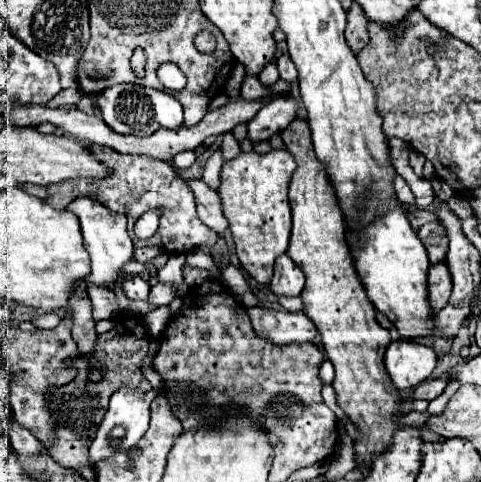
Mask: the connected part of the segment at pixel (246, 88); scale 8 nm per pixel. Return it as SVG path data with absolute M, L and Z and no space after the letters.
M245 75L240 95L245 100L254 100L261 97L270 96L270 91L262 85L258 77Z

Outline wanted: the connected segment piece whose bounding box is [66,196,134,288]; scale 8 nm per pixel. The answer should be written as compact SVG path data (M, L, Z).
M78 196L76 200L72 200L66 210L74 212L80 220L82 226L82 236L84 236L84 248L88 250L90 258L92 258L92 272L86 278L86 286L110 286L114 282L120 280L122 276L122 266L132 260L134 254L134 244L126 232L126 216L112 212L110 208L106 208L104 204L88 198L88 196Z

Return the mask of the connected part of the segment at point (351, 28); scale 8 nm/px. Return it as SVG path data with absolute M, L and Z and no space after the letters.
M354 2L348 12L348 26L346 26L346 42L354 54L358 54L368 42L368 18L362 8Z

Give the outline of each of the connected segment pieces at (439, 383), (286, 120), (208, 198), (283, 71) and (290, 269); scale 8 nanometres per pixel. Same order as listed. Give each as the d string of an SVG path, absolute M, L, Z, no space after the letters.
M442 374L440 378L436 378L436 380L426 380L426 382L422 382L416 390L414 390L414 398L418 398L418 400L434 400L436 396L440 396L442 392L444 392L444 388L448 386L448 382L450 382L450 378L446 376L446 374Z
M280 94L260 108L254 120L248 122L248 140L252 144L270 140L274 134L286 130L298 116L298 104L290 94Z
M188 180L188 182L190 182L190 188L196 194L196 204L198 204L198 216L200 216L200 220L208 228L212 228L218 234L222 234L228 228L228 220L222 214L222 202L220 202L218 192L212 190L212 188L208 188L202 180Z
M282 54L278 60L276 60L276 66L278 66L278 72L280 72L280 78L286 80L286 82L296 82L298 80L298 70L294 66L294 62L290 60L288 54Z
M286 254L276 258L270 290L276 296L300 296L304 290L304 274Z

